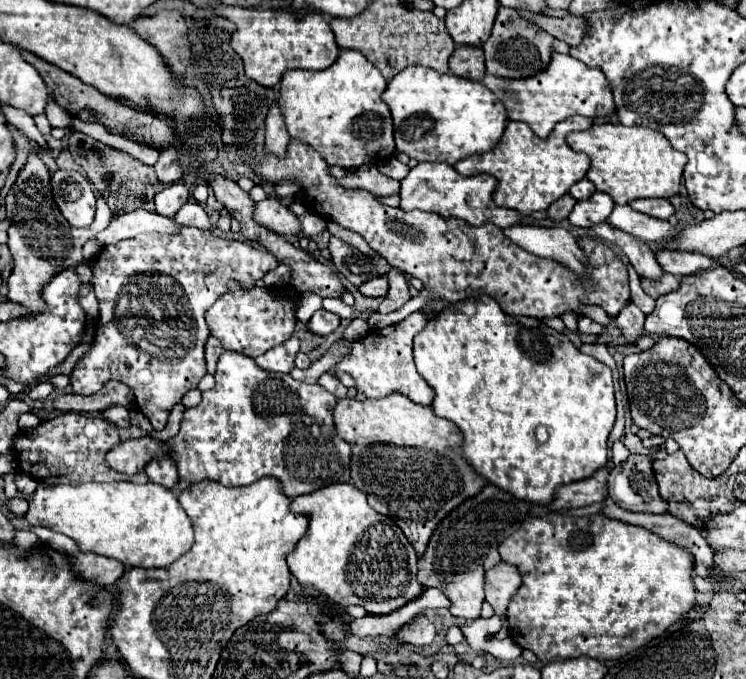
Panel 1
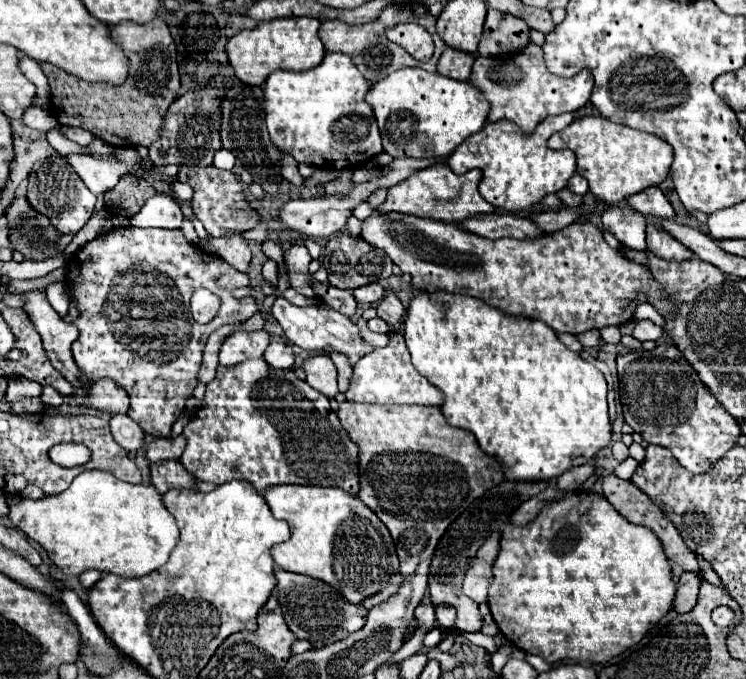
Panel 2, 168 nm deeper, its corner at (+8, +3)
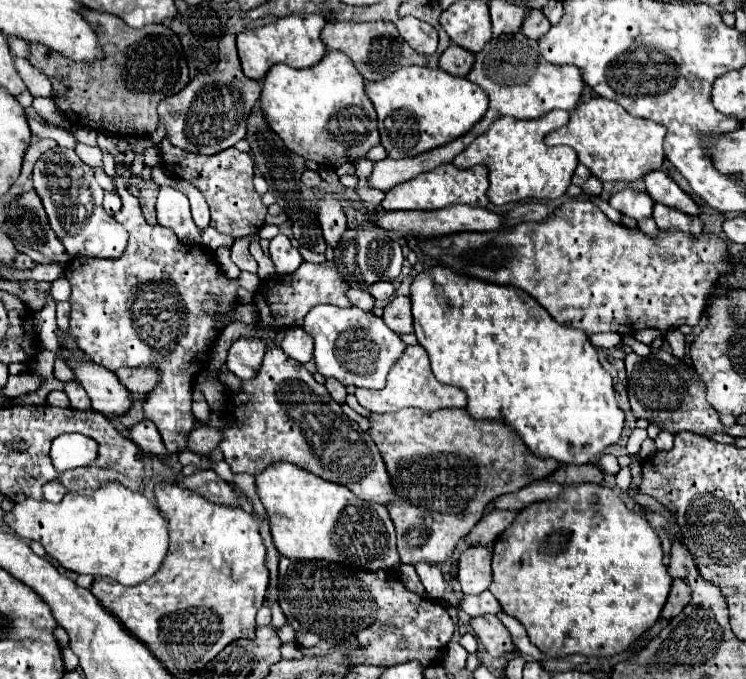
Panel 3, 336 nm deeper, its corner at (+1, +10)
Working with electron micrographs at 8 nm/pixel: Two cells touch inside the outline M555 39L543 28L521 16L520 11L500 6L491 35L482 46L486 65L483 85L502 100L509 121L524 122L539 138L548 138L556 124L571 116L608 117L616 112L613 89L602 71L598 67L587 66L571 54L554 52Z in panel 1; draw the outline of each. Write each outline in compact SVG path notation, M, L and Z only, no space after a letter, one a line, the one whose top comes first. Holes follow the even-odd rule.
M500 6L491 35L482 46L486 74L508 80L521 80L543 72L551 62L555 39L543 28L521 16L520 11Z
M553 52L549 66L526 79L508 80L485 74L482 83L502 100L509 121L524 122L539 138L548 138L556 124L571 116L608 117L616 112L607 77L598 67L589 67L571 54Z

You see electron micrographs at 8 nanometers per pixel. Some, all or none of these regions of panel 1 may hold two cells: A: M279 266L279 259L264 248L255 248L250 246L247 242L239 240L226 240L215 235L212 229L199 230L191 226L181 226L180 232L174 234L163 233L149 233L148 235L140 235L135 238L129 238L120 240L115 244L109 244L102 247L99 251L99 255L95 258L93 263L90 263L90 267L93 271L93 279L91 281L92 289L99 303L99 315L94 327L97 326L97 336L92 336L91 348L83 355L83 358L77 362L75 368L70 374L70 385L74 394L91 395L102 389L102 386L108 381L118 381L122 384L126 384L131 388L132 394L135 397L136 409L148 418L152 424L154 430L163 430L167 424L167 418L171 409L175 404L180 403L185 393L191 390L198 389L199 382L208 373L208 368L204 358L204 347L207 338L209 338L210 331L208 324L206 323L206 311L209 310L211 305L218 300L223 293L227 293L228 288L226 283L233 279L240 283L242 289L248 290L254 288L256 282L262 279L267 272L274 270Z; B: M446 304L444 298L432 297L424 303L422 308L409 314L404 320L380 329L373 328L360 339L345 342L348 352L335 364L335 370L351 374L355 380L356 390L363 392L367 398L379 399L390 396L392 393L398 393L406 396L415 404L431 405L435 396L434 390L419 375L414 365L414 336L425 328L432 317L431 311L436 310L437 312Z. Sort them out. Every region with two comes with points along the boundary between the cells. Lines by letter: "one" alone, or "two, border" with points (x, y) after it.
A: one
B: one

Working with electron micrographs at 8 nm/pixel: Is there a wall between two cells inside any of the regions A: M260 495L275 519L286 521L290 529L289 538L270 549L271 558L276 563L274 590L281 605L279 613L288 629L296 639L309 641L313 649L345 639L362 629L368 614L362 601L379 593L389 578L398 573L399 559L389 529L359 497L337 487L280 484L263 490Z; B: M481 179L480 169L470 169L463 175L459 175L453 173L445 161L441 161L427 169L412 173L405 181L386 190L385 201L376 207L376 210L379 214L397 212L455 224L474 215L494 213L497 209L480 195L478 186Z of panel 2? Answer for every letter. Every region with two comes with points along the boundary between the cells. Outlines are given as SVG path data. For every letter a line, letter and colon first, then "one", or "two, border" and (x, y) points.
A: two, border (276, 568), (280, 567), (290, 572), (319, 578), (333, 586), (348, 601), (361, 602)
B: one

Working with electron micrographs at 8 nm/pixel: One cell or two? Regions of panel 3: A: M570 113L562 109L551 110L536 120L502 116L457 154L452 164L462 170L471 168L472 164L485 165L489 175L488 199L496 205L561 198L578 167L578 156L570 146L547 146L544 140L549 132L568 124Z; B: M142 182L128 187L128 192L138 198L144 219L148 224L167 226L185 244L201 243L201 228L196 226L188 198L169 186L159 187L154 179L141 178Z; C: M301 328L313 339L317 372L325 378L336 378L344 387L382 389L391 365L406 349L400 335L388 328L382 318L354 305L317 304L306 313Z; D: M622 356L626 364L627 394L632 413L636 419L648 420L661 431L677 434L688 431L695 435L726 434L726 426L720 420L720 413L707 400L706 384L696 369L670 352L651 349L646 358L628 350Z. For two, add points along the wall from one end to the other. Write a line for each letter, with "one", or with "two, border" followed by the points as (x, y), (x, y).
A: one
B: two, border (160, 187), (154, 205), (157, 222)
C: one
D: one

